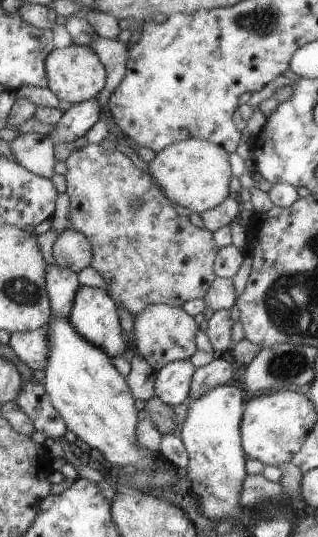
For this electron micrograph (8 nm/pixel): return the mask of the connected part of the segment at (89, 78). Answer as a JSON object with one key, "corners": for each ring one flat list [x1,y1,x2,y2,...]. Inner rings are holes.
{"corners":[[71,44,63,48,55,48,47,57,45,69,49,89,59,98,76,104,97,97,105,87,107,74,104,63,97,52,89,46]]}

